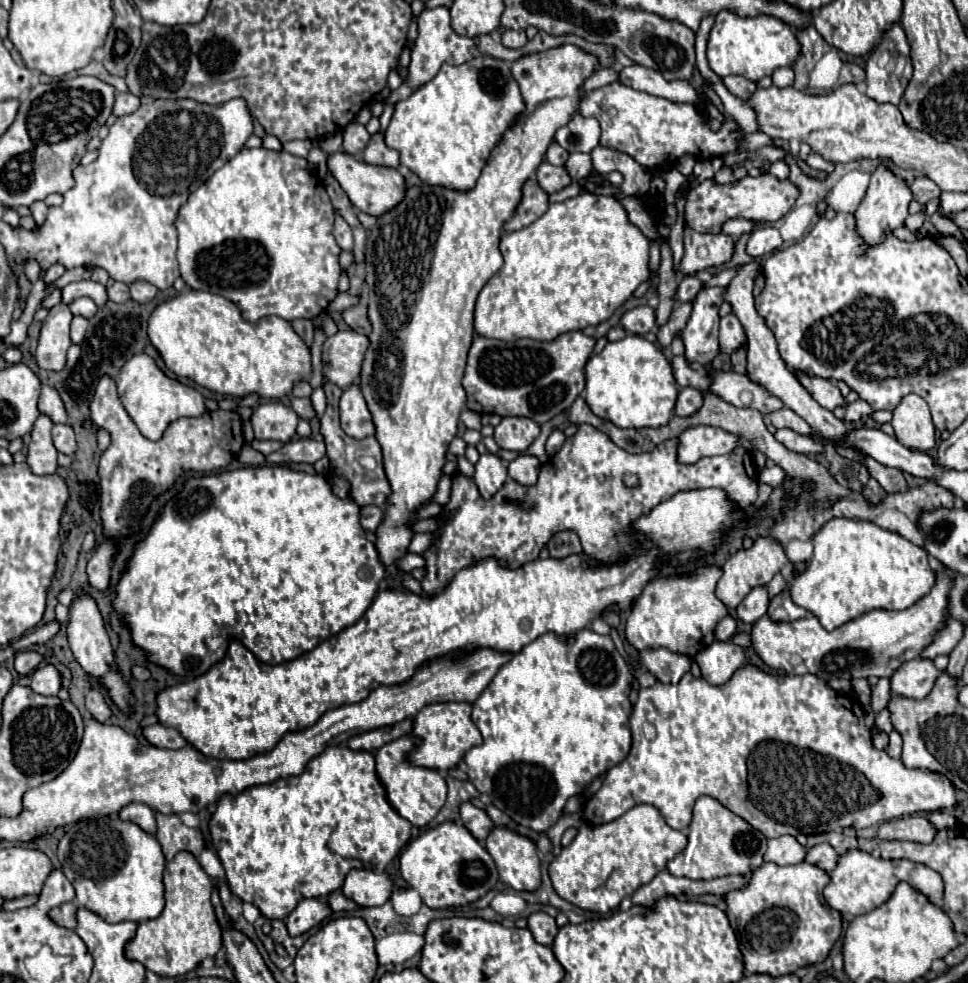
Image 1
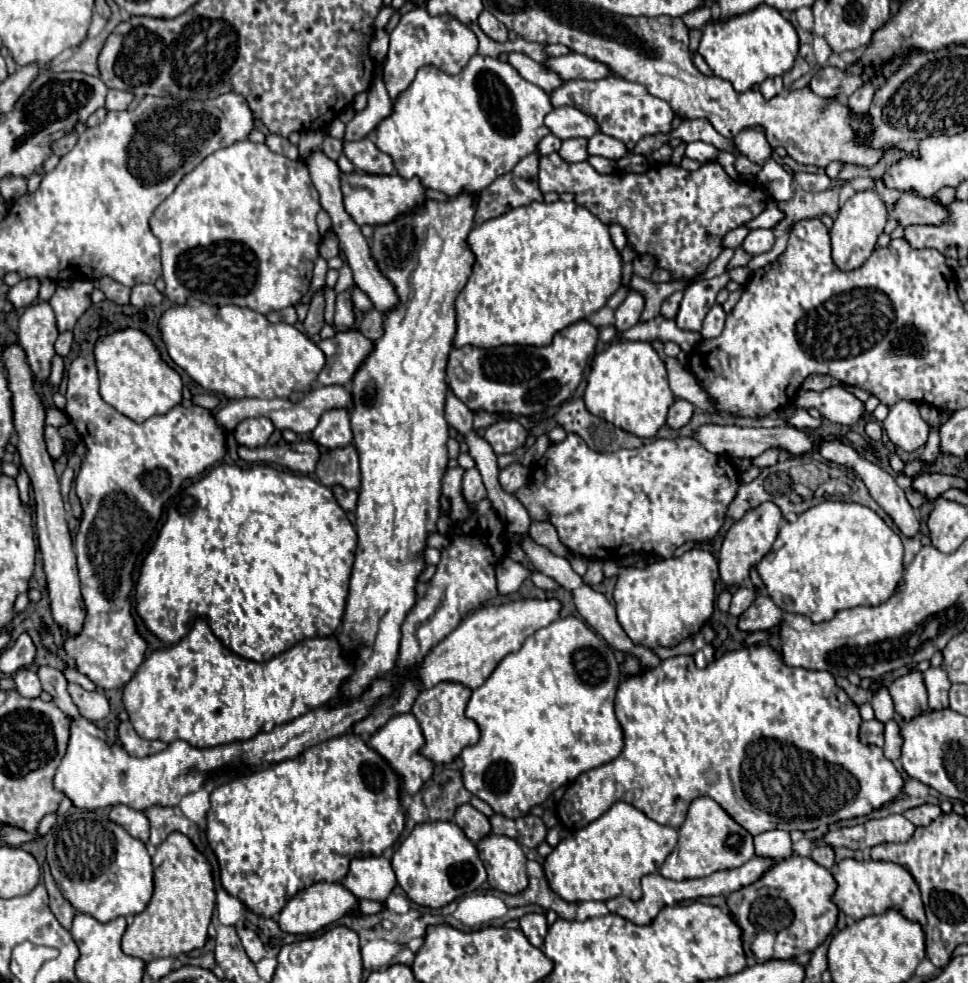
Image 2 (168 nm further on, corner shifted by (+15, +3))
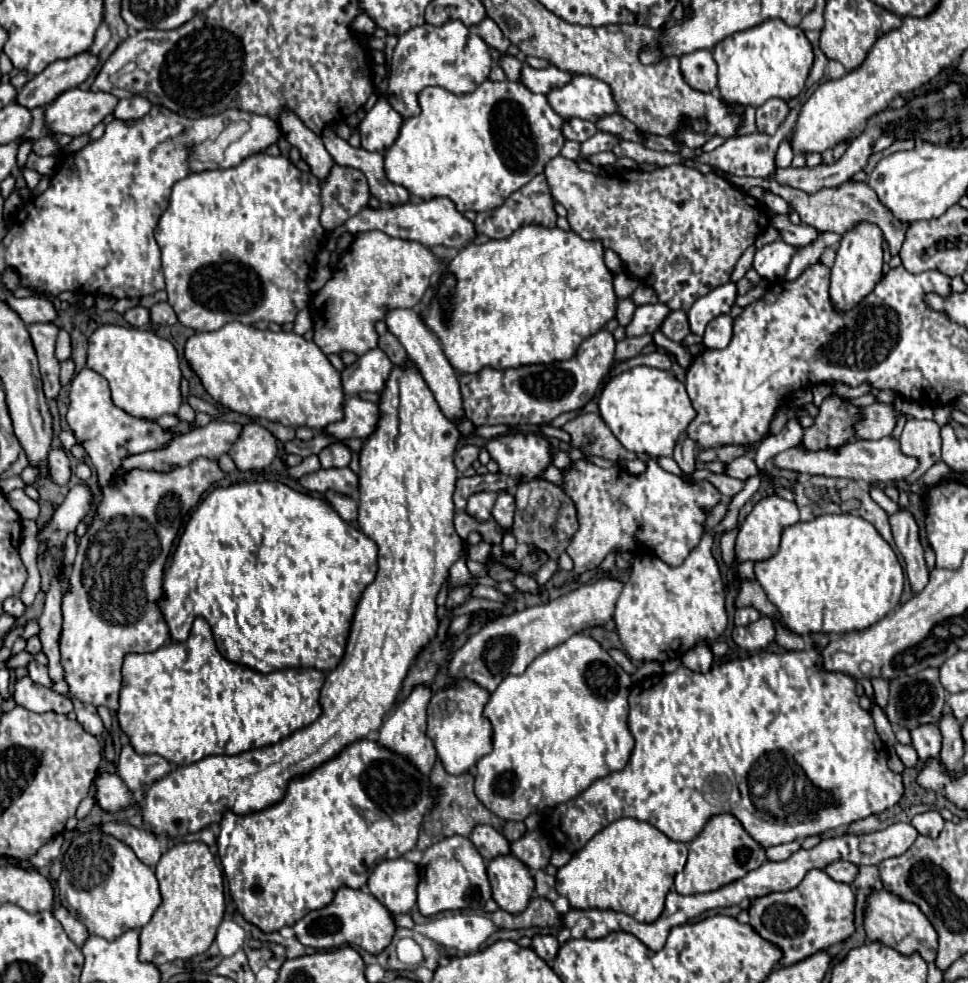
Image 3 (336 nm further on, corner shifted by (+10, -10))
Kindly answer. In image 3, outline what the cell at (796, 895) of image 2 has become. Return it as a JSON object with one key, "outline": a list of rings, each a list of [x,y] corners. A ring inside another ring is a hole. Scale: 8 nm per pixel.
{"outline":[[[809,870],[797,888],[761,896],[749,906],[747,912],[753,930],[783,952],[779,966],[791,966],[807,956],[847,940],[855,930],[853,908],[855,894],[849,884],[831,880],[825,870]]]}

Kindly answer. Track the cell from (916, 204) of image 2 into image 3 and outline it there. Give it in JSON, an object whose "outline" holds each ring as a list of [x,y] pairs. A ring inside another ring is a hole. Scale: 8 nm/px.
{"outline":[[[729,176],[729,180],[741,188],[741,190],[749,190],[753,186],[761,186],[771,190],[773,194],[779,194],[781,198],[785,198],[789,204],[793,204],[795,212],[801,216],[803,224],[809,224],[817,230],[825,230],[825,232],[837,232],[837,234],[845,234],[847,230],[851,230],[857,222],[867,220],[877,224],[883,230],[883,238],[885,244],[889,244],[891,254],[897,254],[905,236],[905,230],[911,226],[909,222],[897,222],[897,218],[893,218],[893,214],[889,214],[889,210],[885,210],[885,206],[881,206],[877,194],[873,188],[869,188],[865,182],[845,182],[839,188],[823,188],[815,194],[801,194],[801,190],[793,190],[791,186],[777,186],[777,182],[769,182],[765,178],[749,178],[749,176]]]}

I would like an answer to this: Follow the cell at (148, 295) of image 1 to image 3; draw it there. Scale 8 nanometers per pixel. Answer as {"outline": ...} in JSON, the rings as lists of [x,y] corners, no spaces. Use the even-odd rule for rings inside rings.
{"outline":[[[167,302],[153,304],[149,308],[149,312],[151,312],[151,322],[155,322],[155,324],[175,324],[177,322],[177,316]]]}

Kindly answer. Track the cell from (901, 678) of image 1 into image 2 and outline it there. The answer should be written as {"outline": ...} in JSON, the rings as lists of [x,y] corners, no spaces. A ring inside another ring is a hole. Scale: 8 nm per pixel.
{"outline":[[[908,673],[896,679],[892,685],[888,685],[888,691],[892,695],[892,701],[900,719],[910,721],[920,713],[928,711],[928,695],[920,673]]]}

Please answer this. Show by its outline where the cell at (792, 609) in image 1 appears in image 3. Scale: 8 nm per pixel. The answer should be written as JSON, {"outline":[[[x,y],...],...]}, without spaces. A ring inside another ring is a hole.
{"outline":[[[761,616],[749,626],[739,626],[733,630],[733,640],[745,650],[763,650],[775,638],[775,628],[771,618]]]}

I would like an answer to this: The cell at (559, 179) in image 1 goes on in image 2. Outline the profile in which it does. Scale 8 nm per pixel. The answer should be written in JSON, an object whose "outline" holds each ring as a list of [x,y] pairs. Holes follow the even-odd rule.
{"outline":[[[558,153],[540,159],[540,191],[572,193],[574,201],[602,223],[622,225],[634,251],[654,257],[658,267],[670,271],[670,281],[684,283],[698,279],[722,253],[722,239],[728,231],[758,217],[770,201],[758,185],[734,181],[716,163],[704,163],[696,171],[666,163],[644,173],[620,171],[620,175],[600,175],[588,161],[568,163]]]}

